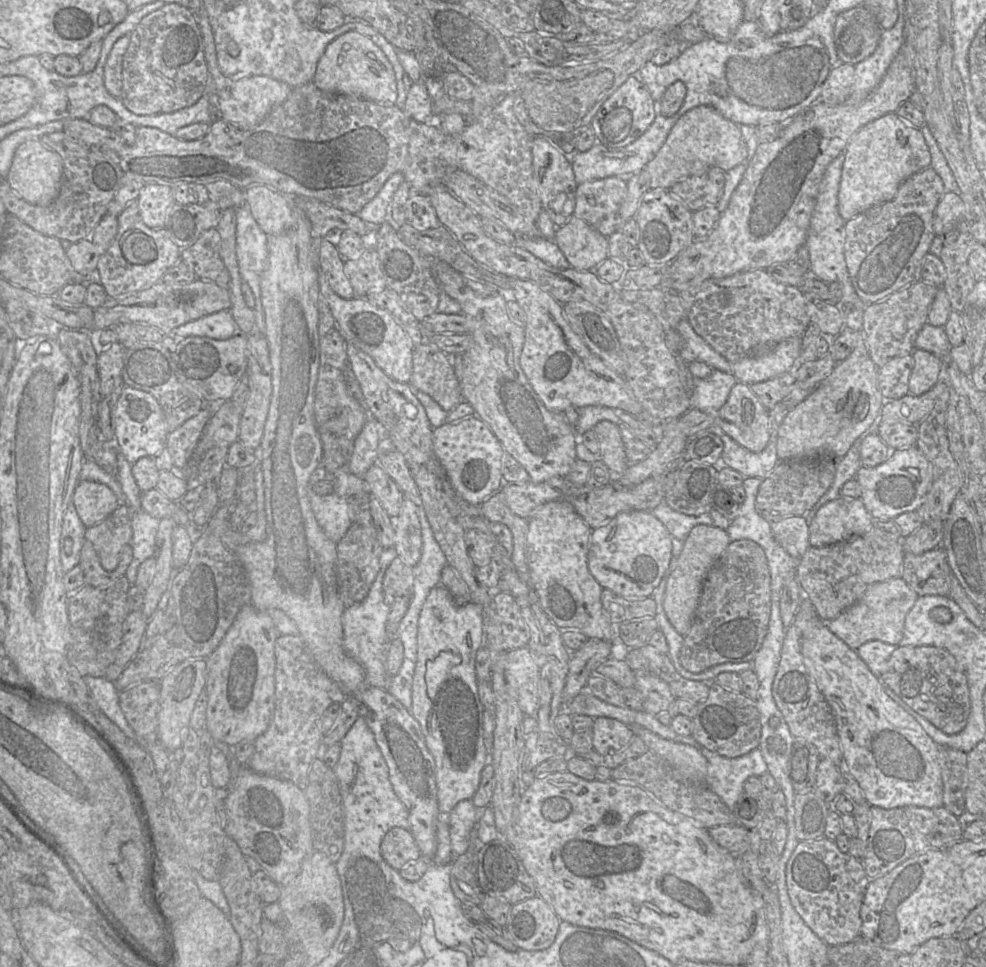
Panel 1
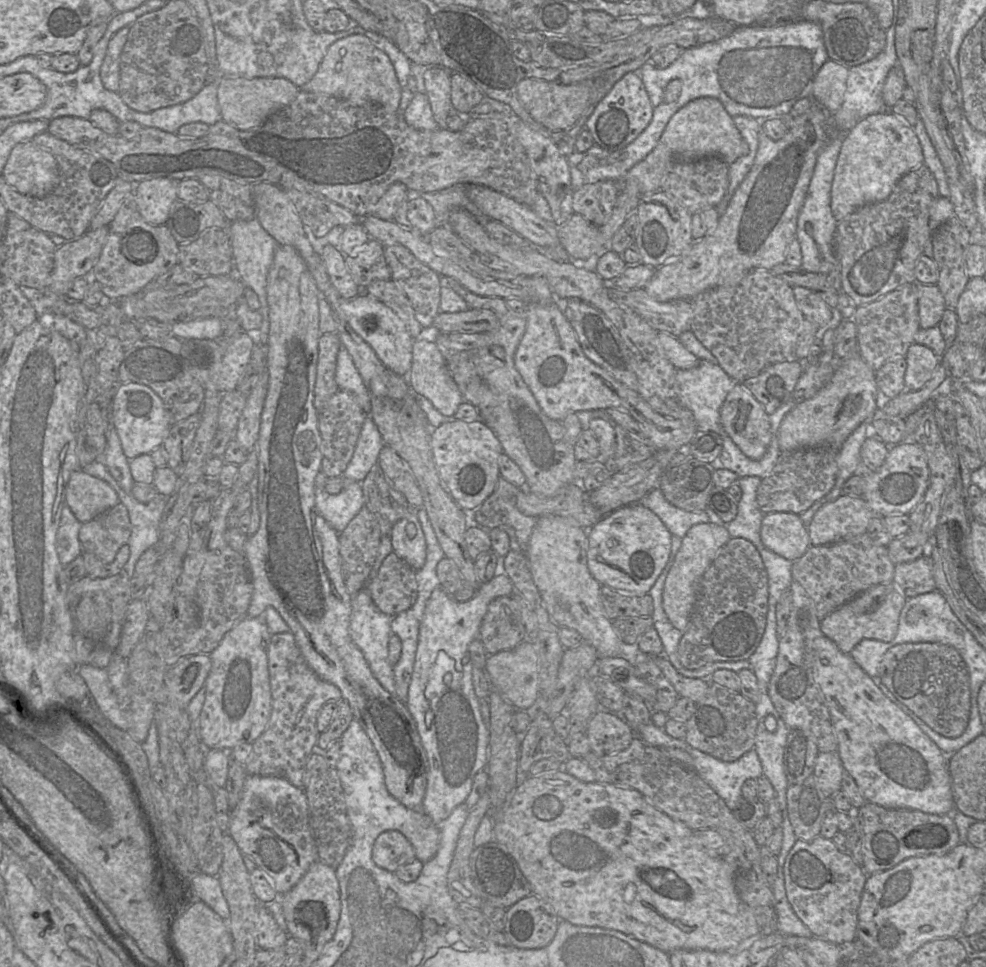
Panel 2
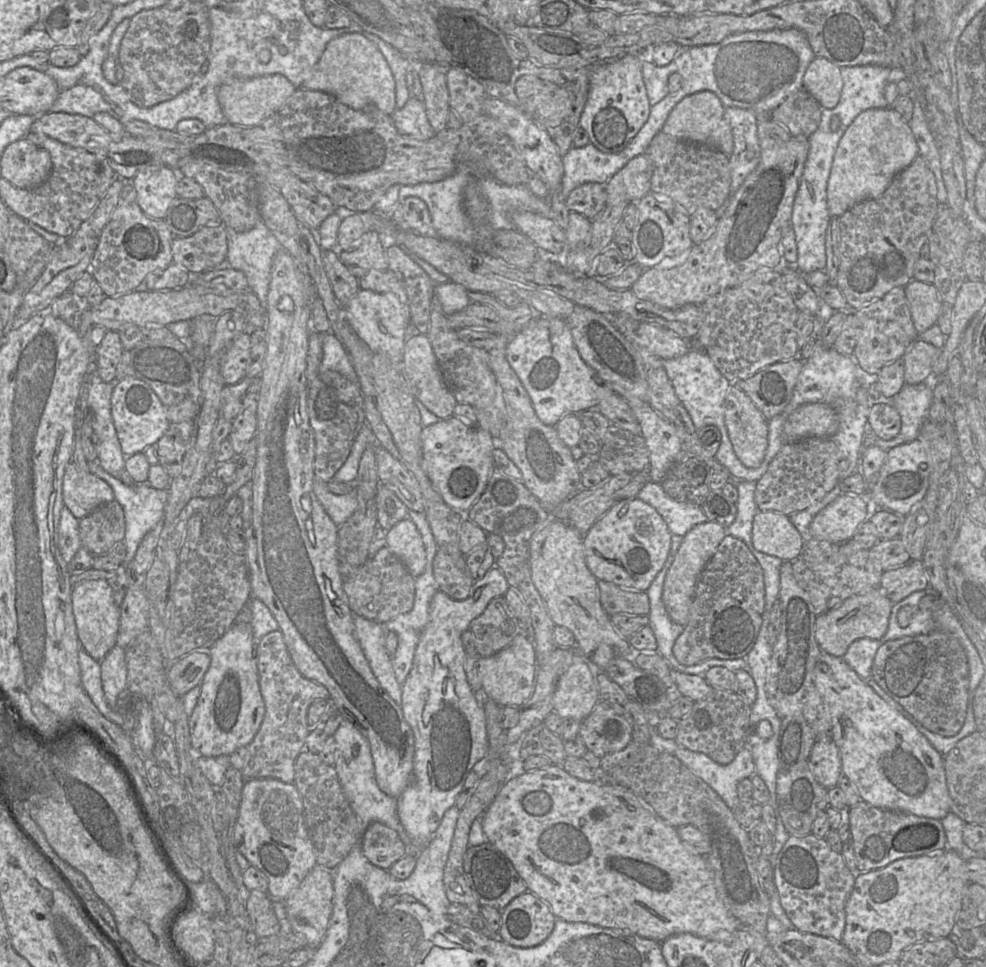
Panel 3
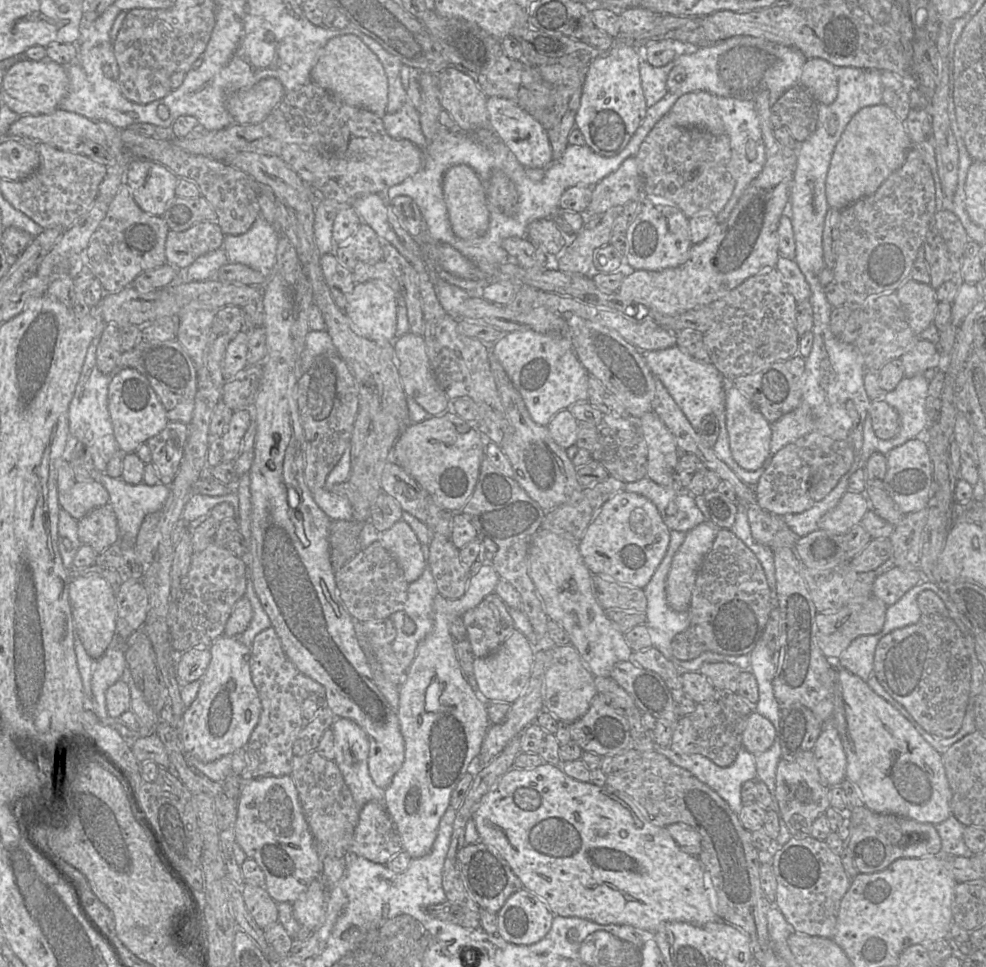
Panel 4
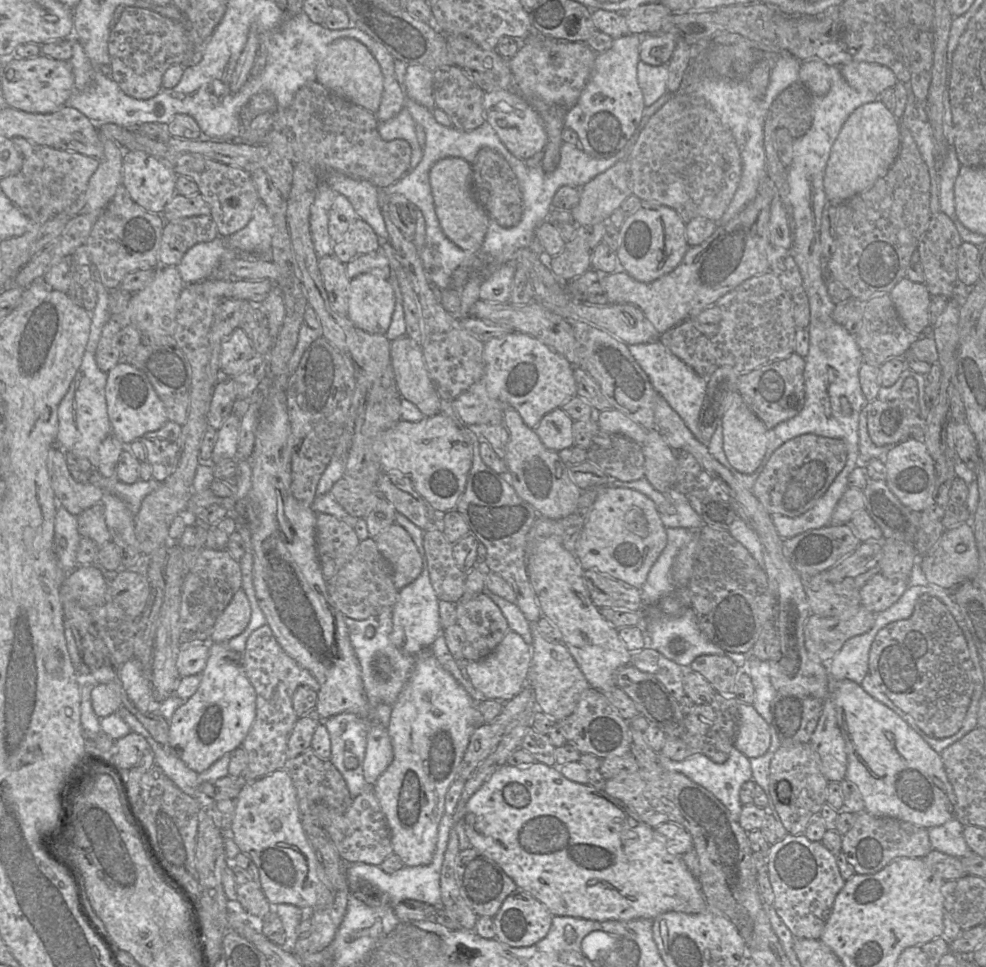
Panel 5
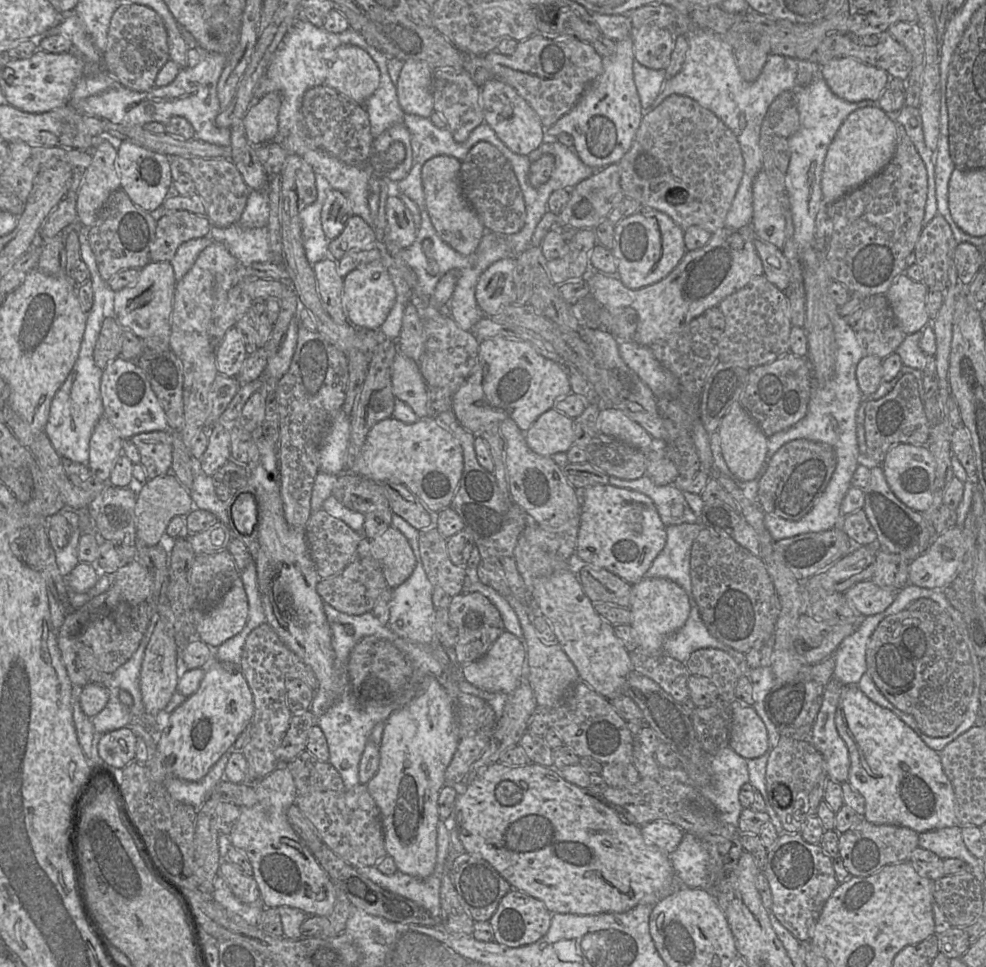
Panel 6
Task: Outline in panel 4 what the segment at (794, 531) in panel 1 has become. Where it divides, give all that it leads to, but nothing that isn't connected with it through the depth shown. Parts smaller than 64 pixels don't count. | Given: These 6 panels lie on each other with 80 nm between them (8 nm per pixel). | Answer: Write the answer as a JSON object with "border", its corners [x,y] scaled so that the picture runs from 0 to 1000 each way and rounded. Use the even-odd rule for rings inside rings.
{"border":[[[769,521],[758,522],[759,539],[764,557],[783,569],[805,568],[812,556],[796,541],[794,534],[774,527]]]}

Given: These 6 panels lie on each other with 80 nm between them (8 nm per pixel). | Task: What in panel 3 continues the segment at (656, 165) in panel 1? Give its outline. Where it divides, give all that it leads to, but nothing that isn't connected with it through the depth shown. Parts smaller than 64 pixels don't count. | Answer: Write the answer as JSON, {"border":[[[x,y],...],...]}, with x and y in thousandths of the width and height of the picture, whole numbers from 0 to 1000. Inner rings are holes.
{"border":[[[711,94],[693,101],[680,116],[671,135],[684,143],[726,153],[738,162],[744,154],[744,144],[739,126],[734,121],[735,111],[721,94]],[[656,159],[640,164],[614,189],[616,212],[625,212],[631,208],[646,210],[660,200],[661,180],[662,170]]]}

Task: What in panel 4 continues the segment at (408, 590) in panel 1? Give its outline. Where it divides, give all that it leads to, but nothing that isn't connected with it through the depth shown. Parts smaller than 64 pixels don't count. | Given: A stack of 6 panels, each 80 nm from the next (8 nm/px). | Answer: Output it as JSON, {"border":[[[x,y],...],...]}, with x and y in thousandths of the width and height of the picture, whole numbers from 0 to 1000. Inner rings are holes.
{"border":[[[379,559],[340,592],[343,615],[361,642],[390,641],[410,630],[415,603],[402,578],[383,559]]]}

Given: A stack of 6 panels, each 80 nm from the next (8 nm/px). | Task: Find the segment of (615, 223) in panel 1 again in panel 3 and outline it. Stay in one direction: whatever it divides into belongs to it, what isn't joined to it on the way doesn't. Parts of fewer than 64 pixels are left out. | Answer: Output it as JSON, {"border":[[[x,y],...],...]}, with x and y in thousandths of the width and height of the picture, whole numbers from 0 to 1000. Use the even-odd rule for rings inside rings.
{"border":[[[592,189],[579,198],[573,211],[578,219],[587,220],[600,229],[616,213],[614,190]]]}

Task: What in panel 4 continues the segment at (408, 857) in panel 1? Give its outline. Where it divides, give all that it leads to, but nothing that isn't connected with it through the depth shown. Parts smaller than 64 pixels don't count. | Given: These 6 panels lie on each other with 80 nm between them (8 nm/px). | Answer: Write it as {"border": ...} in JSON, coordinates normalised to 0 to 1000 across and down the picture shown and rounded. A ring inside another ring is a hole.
{"border":[[[376,828],[364,838],[354,882],[391,895],[408,880],[401,853],[388,832]]]}

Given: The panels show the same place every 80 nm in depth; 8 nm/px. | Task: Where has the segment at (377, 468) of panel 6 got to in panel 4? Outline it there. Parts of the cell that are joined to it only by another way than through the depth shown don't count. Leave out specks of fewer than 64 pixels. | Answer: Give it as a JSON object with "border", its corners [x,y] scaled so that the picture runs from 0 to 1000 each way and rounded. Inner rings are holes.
{"border":[[[455,420],[449,428],[412,441],[394,477],[407,482],[444,524],[465,529],[480,510],[495,457],[493,450],[484,445],[483,435],[470,434]]]}

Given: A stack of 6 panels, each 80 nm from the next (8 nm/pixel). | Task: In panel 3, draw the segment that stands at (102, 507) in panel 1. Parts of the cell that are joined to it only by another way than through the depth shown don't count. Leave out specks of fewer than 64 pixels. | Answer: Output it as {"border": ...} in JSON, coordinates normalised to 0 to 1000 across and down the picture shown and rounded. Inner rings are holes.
{"border":[[[73,477],[66,484],[63,509],[65,522],[79,538],[87,535],[99,523],[116,517],[116,509],[109,498],[81,485]]]}

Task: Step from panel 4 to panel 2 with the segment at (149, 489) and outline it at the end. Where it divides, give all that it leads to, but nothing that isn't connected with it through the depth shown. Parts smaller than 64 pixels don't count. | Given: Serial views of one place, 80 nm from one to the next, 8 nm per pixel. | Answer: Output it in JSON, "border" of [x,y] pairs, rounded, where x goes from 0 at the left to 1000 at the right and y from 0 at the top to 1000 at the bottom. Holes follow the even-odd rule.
{"border":[[[102,476],[95,477],[81,485],[110,499],[118,509],[122,520],[130,527],[133,553],[129,564],[132,567],[132,575],[125,588],[132,598],[137,593],[137,584],[144,572],[160,564],[161,544],[169,514],[162,511],[150,520],[141,519],[134,510],[127,509],[121,503]]]}

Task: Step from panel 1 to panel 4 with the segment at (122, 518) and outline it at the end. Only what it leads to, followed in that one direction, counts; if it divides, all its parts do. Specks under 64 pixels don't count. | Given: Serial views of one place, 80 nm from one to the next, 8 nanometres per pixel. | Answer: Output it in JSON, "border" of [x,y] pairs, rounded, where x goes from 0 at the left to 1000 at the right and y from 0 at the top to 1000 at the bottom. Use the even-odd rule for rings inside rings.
{"border":[[[114,522],[98,524],[79,538],[79,554],[83,563],[92,565],[99,573],[121,562],[123,554]]]}

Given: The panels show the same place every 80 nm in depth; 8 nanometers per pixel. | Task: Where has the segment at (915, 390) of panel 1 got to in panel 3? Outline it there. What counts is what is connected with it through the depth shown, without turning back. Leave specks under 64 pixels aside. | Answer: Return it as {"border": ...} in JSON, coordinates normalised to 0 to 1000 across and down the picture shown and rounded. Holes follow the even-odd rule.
{"border":[[[929,351],[917,365],[917,395],[922,398],[936,396],[946,385],[953,361]]]}

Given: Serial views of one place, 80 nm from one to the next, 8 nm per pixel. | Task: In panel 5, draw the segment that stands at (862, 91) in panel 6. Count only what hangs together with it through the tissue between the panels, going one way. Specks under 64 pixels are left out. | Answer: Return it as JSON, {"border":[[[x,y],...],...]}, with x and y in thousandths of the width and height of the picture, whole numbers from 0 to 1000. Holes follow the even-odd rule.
{"border":[[[862,64],[851,68],[858,85],[870,94],[883,94],[894,98],[896,94],[905,92],[911,85],[902,70],[879,64]]]}

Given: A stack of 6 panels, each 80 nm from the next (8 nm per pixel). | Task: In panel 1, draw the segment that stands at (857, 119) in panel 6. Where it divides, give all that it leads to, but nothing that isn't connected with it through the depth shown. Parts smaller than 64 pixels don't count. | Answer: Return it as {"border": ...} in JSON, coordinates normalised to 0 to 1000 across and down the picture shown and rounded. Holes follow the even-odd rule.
{"border":[[[908,117],[897,120],[876,129],[861,144],[856,154],[856,168],[850,198],[850,216],[853,224],[860,229],[888,212],[904,208],[915,188],[922,182],[943,173],[944,161],[934,134],[928,132]]]}

